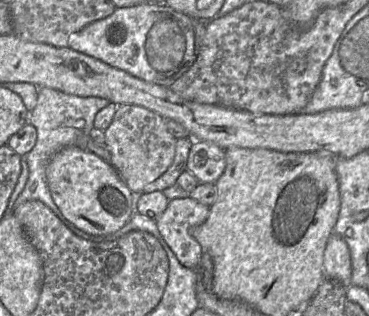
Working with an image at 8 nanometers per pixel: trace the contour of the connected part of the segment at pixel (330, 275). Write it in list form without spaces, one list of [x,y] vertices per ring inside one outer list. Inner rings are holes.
[[[334,232],[328,238],[323,259],[324,279],[351,286],[352,265],[347,243]]]

